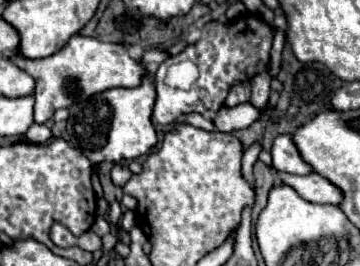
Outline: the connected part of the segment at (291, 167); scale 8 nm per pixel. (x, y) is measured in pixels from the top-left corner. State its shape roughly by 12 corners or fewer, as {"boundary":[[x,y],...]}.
{"boundary":[[291,134],[275,138],[271,156],[279,172],[305,176],[305,164]]}

